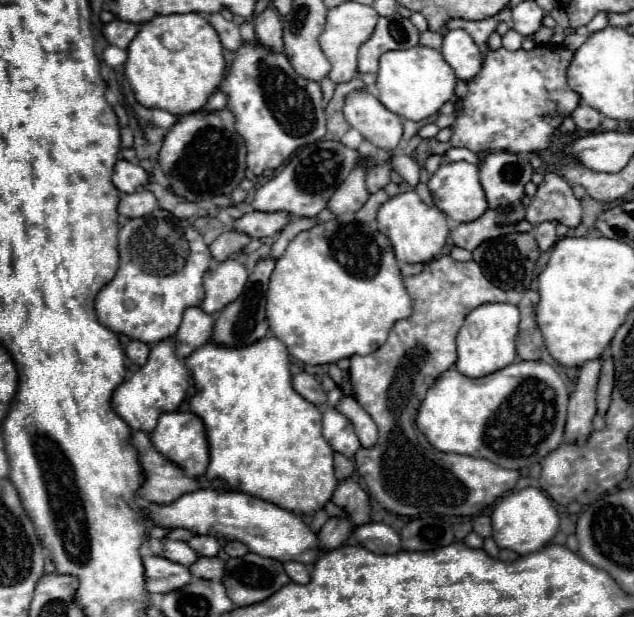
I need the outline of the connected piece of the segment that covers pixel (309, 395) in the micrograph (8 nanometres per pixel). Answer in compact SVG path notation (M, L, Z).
M298 373L292 377L292 387L310 403L314 405L324 405L326 403L326 393L322 391L320 383L316 381L314 375L310 373Z

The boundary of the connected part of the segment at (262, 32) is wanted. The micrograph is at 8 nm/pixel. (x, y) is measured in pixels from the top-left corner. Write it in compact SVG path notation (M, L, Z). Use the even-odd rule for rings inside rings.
M268 7L262 15L258 15L254 25L256 25L256 39L260 45L264 45L266 49L272 49L274 53L284 51L282 21L278 19L278 13L274 9Z

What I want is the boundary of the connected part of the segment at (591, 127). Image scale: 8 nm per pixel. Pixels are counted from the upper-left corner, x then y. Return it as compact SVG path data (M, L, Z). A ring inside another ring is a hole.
M578 105L572 113L572 119L580 131L596 131L604 119L604 115L588 105Z

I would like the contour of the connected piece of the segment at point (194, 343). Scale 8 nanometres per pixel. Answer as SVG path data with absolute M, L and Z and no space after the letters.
M190 307L184 311L184 319L174 335L178 357L186 359L192 351L206 345L212 337L214 317L204 313L200 307Z

